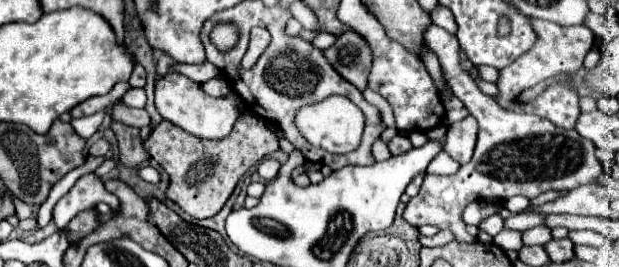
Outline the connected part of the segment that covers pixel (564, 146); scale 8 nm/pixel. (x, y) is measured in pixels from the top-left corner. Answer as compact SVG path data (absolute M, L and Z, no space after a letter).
M430 25L430 29L426 31L426 43L438 55L448 87L470 109L470 115L476 117L480 131L474 157L454 175L424 177L420 193L412 197L404 209L404 219L410 225L438 225L440 229L450 229L456 235L456 241L474 243L476 239L466 231L466 225L462 221L462 209L472 201L506 201L514 195L534 199L548 189L570 191L580 185L598 183L598 177L602 175L602 165L596 157L596 145L592 141L580 137L574 129L556 127L554 123L538 115L502 109L492 97L484 95L474 79L462 69L458 39L442 27Z

